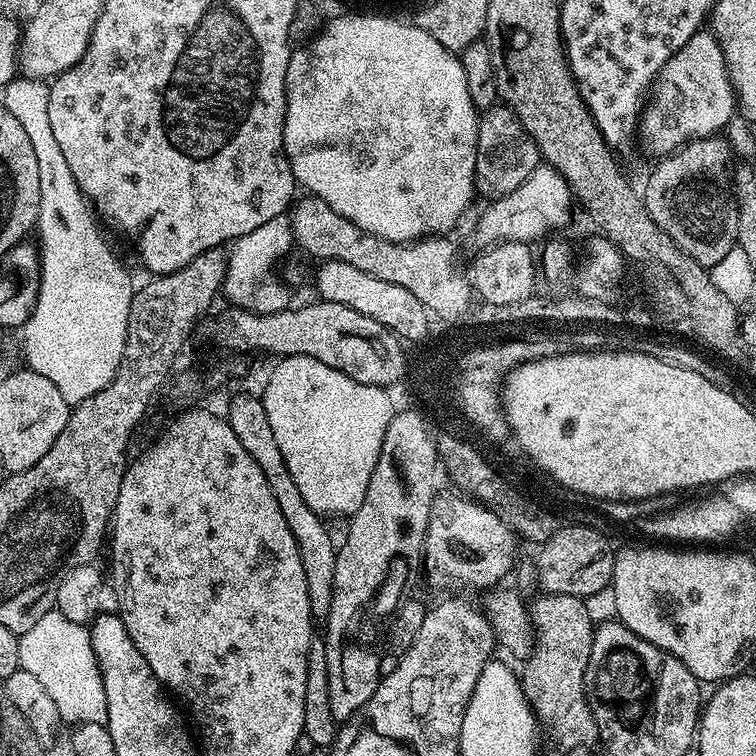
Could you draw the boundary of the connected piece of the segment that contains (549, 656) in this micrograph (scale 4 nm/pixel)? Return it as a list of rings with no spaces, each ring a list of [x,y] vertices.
[[[540,594],[536,601],[531,601],[530,615],[534,629],[532,641],[532,653],[523,661],[524,673],[519,673],[520,689],[524,691],[524,697],[532,707],[537,717],[548,727],[548,732],[561,744],[565,750],[592,746],[600,740],[600,731],[594,722],[594,714],[588,705],[588,695],[584,689],[584,675],[586,666],[590,662],[590,646],[592,645],[592,633],[594,631],[594,619],[588,613],[588,608],[583,599],[570,594]]]

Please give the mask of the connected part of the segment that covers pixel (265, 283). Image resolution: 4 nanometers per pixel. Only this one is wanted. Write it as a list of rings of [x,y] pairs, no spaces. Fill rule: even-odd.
[[[287,215],[270,218],[270,222],[258,226],[258,230],[250,230],[250,234],[242,234],[242,238],[231,241],[227,249],[228,269],[223,287],[225,293],[232,295],[231,303],[237,308],[249,308],[252,312],[280,312],[289,307],[289,289],[277,277],[277,281],[272,277],[272,267],[276,260],[283,261],[293,248],[292,222]]]

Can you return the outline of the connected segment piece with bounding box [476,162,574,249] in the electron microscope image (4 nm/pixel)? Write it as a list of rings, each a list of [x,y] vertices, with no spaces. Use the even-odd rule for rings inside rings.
[[[541,163],[514,190],[514,194],[506,194],[506,198],[498,198],[487,205],[488,209],[476,220],[476,240],[481,249],[491,248],[494,244],[502,242],[522,242],[532,244],[539,236],[560,228],[572,216],[574,197],[572,188],[549,164]]]

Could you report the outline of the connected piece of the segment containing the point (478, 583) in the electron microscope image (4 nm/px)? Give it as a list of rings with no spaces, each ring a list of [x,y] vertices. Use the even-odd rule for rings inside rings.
[[[437,491],[432,500],[430,522],[424,535],[422,572],[436,588],[473,584],[479,590],[488,590],[507,581],[518,560],[516,533],[481,503],[459,491],[451,491]]]

